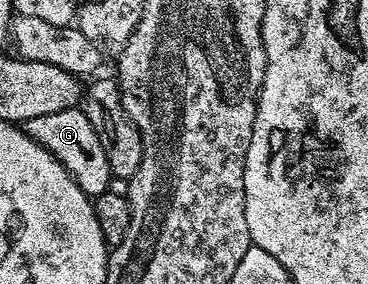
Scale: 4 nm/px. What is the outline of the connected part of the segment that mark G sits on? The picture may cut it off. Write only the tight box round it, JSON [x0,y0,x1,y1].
[24,107,112,197]

